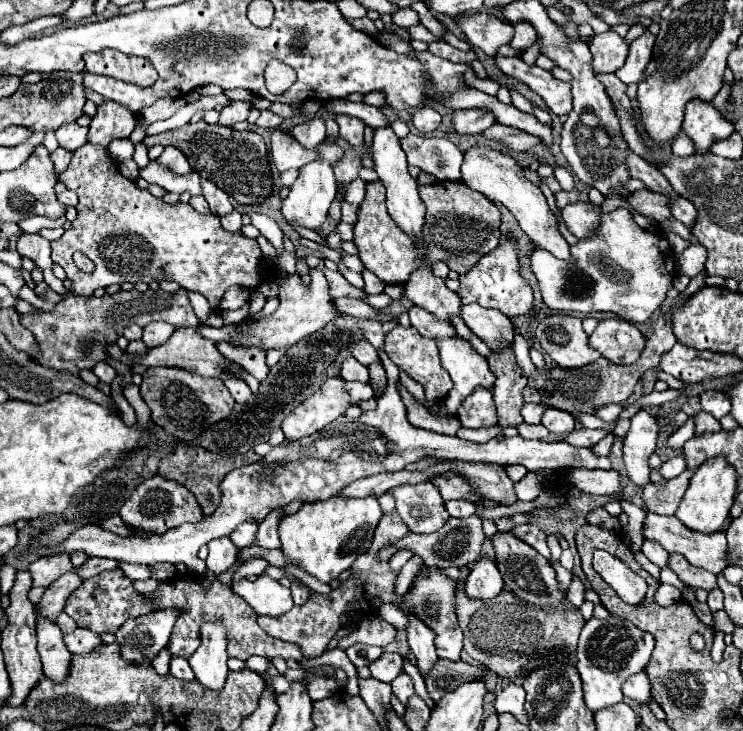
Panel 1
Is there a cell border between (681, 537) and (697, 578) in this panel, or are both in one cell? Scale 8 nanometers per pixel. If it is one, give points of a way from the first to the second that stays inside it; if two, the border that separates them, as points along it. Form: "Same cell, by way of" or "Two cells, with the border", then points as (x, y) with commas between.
Two cells, with the border (670, 554), (679, 553), (685, 556), (693, 566), (704, 568), (719, 576)

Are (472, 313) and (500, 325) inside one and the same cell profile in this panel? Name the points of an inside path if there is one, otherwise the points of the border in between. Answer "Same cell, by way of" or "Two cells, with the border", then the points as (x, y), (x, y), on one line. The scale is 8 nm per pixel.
Same cell, by way of (493, 316)

